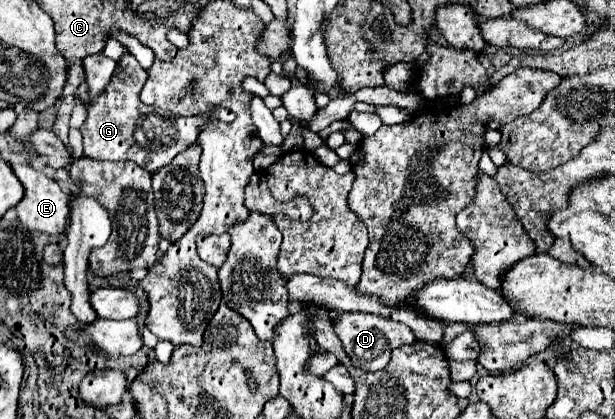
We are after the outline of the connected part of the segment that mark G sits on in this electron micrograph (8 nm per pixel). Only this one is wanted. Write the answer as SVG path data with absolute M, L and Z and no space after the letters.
M125 54L123 60L117 64L113 76L111 76L109 88L105 88L105 92L97 98L99 104L89 104L89 116L81 128L81 132L83 132L83 156L87 156L91 160L111 160L111 162L131 160L131 162L139 164L141 168L145 168L147 172L155 174L165 164L169 164L177 154L181 154L181 150L197 144L197 136L199 136L201 126L203 126L203 118L199 118L199 116L175 116L171 112L161 112L161 114L157 114L157 128L153 128L153 124L151 124L151 130L157 130L157 132L151 132L151 134L145 132L145 122L149 124L149 116L153 116L153 112L139 100L139 92L141 92L145 80L147 80L147 70L143 70L139 66L135 56Z

